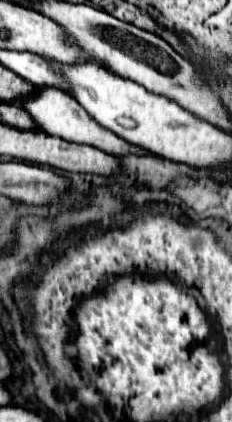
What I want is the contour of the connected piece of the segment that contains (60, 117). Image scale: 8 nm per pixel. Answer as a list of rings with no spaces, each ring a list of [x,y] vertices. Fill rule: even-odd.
[[[40,88],[38,90],[38,98],[30,98],[30,102],[18,102],[24,110],[28,110],[32,114],[32,118],[40,124],[40,128],[50,134],[50,136],[60,136],[64,140],[70,142],[80,142],[80,144],[90,144],[94,148],[100,148],[108,154],[114,156],[128,156],[128,154],[136,154],[136,156],[154,156],[150,150],[144,150],[136,144],[126,142],[124,138],[118,138],[114,132],[106,130],[104,126],[100,126],[98,122],[94,122],[94,118],[90,118],[90,114],[68,94],[64,94],[62,90],[54,90],[54,88]]]

